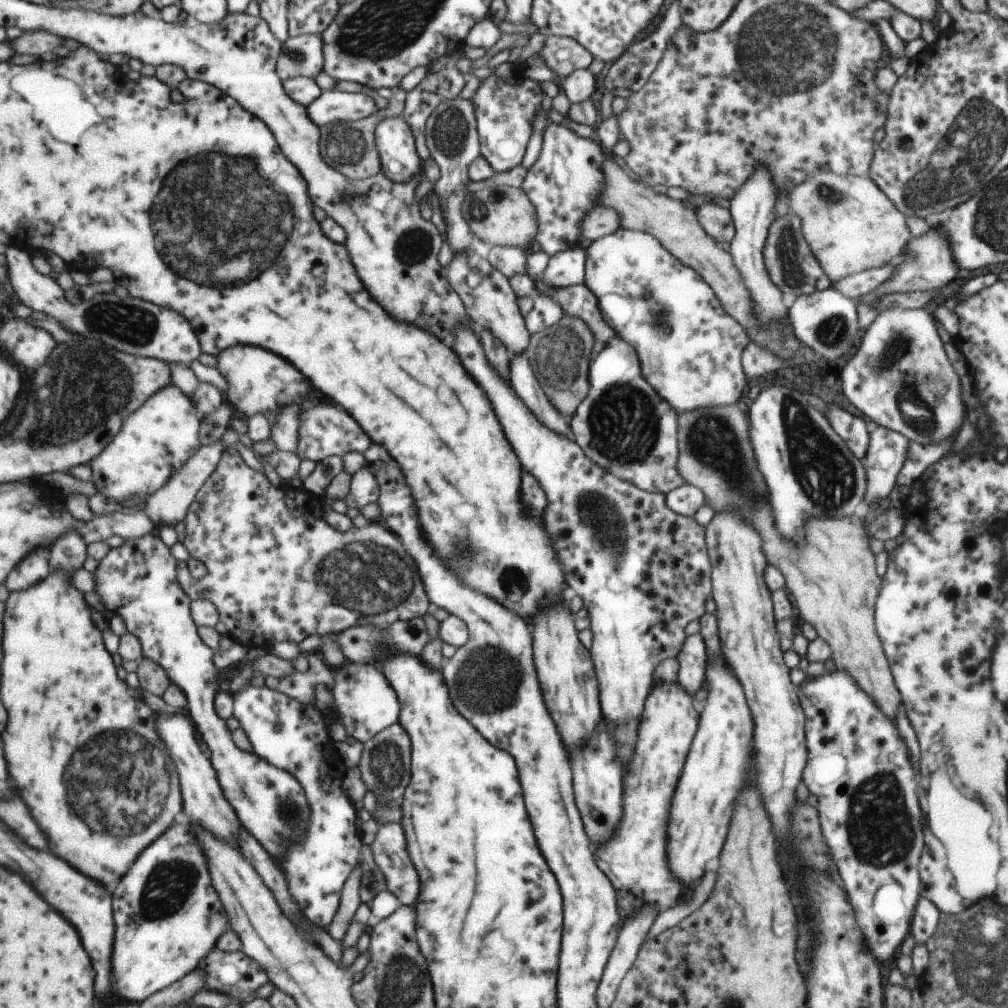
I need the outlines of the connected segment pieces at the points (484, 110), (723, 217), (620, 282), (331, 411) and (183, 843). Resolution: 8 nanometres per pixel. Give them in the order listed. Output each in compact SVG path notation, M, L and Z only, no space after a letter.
M493 74L481 82L480 88L471 102L476 108L477 132L479 135L481 156L493 166L495 172L504 173L520 165L526 144L532 134L532 118L540 108L544 94L540 84L530 78L522 78L519 84L506 84L504 80Z
M714 202L703 203L698 207L700 224L709 236L712 236L718 243L730 244L736 238L736 226L732 224L728 208L722 208Z
M619 229L610 235L604 236L599 240L589 242L585 245L588 253L588 261L585 264L585 285L597 296L600 302L601 313L604 314L605 322L610 324L613 330L620 334L625 342L632 342L638 348L638 359L642 360L642 372L646 372L646 381L654 384L654 390L662 398L669 402L678 412L684 410L697 410L702 406L720 406L736 404L740 402L740 396L746 386L746 378L742 372L740 356L742 350L746 348L748 342L748 332L732 317L729 316L721 306L719 299L715 296L712 288L704 282L696 270L689 268L688 265L681 264L672 253L669 252L656 237L643 231L632 231L629 229Z
M314 402L304 409L301 417L299 441L299 457L302 460L312 460L320 464L334 456L344 457L353 451L369 451L372 447L370 437L364 432L358 420L337 402Z
M175 824L172 826L159 840L156 840L143 854L138 858L132 870L126 874L122 882L116 887L114 892L114 904L116 904L116 920L117 920L117 942L115 944L113 957L113 996L118 999L127 1001L128 1003L144 1003L148 998L154 996L158 992L173 986L176 982L183 980L192 972L201 967L204 960L218 947L221 937L232 928L232 920L229 912L222 901L221 894L213 882L213 874L209 870L206 852L201 846L200 837L193 832L193 824Z

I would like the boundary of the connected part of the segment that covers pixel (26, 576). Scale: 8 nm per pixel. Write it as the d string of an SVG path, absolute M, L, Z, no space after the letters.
M40 547L18 567L18 572L13 572L6 585L10 592L26 591L41 583L53 572L50 550Z

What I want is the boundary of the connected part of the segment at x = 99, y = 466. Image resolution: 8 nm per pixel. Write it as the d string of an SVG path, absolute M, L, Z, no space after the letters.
M169 385L161 389L144 406L126 420L124 431L92 463L93 482L98 491L117 503L132 502L134 506L155 496L188 462L203 448L201 413L194 400L178 386Z

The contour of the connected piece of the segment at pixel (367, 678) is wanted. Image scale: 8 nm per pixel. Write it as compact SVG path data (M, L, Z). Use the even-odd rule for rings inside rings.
M351 662L336 671L332 687L337 718L347 727L349 735L359 742L368 742L399 721L397 695L377 665Z

